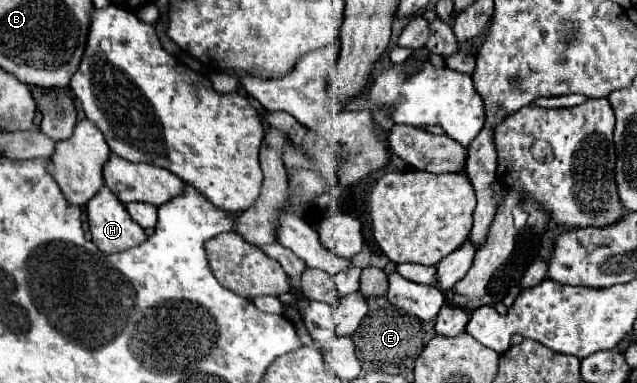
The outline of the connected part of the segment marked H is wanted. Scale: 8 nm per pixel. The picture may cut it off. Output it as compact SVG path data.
M106 186L86 204L86 216L92 242L106 254L130 250L148 238Z

